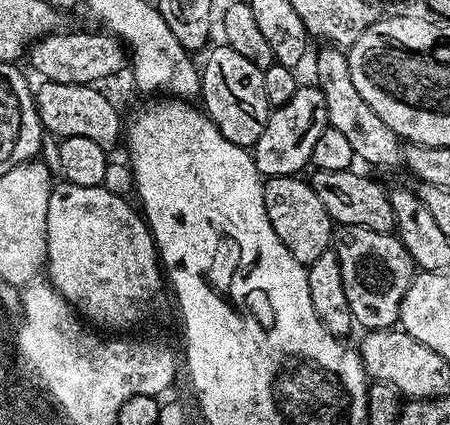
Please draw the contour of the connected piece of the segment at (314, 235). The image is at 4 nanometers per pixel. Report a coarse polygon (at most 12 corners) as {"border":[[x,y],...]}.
{"border":[[311,181],[264,182],[270,228],[302,263],[334,242]]}

